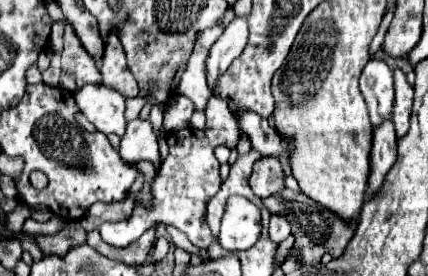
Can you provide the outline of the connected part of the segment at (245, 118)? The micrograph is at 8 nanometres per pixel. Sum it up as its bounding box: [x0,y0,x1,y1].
[236,112,290,156]

